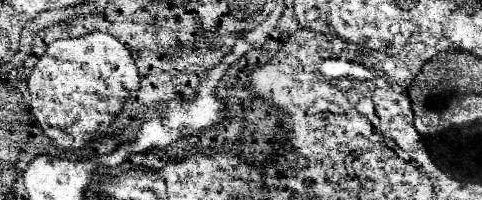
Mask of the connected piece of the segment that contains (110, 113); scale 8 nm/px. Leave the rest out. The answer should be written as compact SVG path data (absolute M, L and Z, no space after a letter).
M95 31L83 37L59 39L51 43L45 55L39 57L27 87L31 93L31 113L53 145L57 149L81 149L85 143L105 137L109 125L123 111L125 101L131 97L131 91L139 89L139 75L127 47L115 37Z

